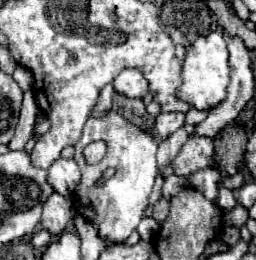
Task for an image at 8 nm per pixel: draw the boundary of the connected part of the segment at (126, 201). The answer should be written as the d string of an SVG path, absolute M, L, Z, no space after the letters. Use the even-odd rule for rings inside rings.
M110 111L102 119L90 117L86 121L86 125L82 129L82 137L74 145L74 149L76 149L74 161L78 163L78 167L82 171L82 179L74 189L74 197L76 197L78 207L84 211L84 215L88 215L90 223L98 229L100 237L104 241L124 243L130 237L130 233L136 231L136 227L138 227L138 223L144 217L144 211L148 207L148 197L152 193L154 179L156 179L156 173L158 173L158 165L156 165L158 145L152 143L152 137L146 131L128 123L122 115ZM100 139L108 143L106 157L96 165L86 165L84 157L82 157L82 149L88 143L100 141ZM106 167L114 167L116 173L102 187L96 187L94 183Z

